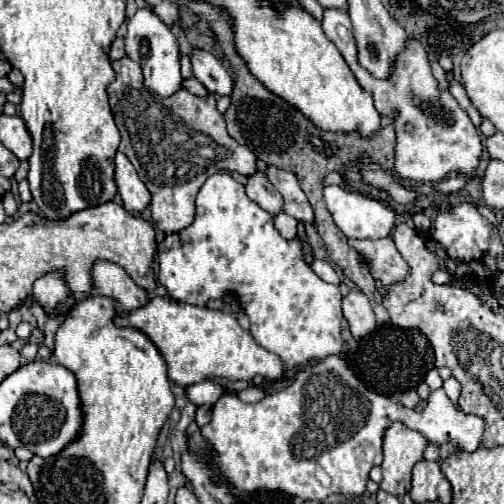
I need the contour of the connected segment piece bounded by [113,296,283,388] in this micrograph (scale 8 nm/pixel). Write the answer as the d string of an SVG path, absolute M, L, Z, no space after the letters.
M155 296L147 300L145 306L131 312L115 312L115 326L135 328L149 336L167 362L169 378L179 386L189 386L203 380L227 378L231 382L245 380L251 382L255 374L277 380L283 376L283 364L279 356L273 356L261 348L249 332L245 332L233 314L221 310L199 308L191 304L181 304L169 296Z

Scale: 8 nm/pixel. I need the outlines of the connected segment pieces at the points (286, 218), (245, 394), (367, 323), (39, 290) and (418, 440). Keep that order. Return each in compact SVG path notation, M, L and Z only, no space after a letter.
M285 212L275 216L275 228L281 232L281 236L285 236L287 240L297 236L297 220Z
M249 386L247 390L241 390L241 392L239 392L239 398L245 400L245 402L257 402L257 400L261 400L263 396L265 396L265 392L263 392L261 388L257 388L257 386Z
M353 290L343 298L343 316L347 318L355 340L367 336L369 332L373 332L373 328L377 328L373 308L367 296L359 290Z
M51 270L39 276L33 284L33 298L41 304L47 316L67 316L75 306L63 270Z
M393 422L383 434L383 480L381 490L403 496L411 488L411 470L423 460L427 440L401 422Z

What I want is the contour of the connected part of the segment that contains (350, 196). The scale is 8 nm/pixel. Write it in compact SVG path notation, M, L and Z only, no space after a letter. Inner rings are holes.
M325 186L325 202L347 238L385 238L395 226L395 212L381 200L347 192L341 186Z

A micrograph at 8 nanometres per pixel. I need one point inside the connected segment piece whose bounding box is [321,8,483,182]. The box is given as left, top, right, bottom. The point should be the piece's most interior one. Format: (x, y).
(427, 150)

